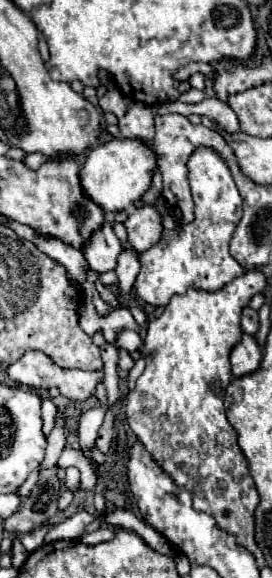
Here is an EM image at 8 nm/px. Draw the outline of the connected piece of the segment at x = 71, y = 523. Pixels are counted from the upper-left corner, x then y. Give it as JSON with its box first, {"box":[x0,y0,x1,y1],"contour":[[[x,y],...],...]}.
{"box":[45,510,99,544],"contour":[[[79,510],[77,514],[73,514],[65,522],[53,526],[45,534],[45,542],[49,544],[49,542],[55,542],[55,540],[79,540],[79,536],[83,534],[83,528],[87,524],[91,524],[95,518],[99,518],[99,516],[93,514],[93,512],[89,512],[89,510]]]}

